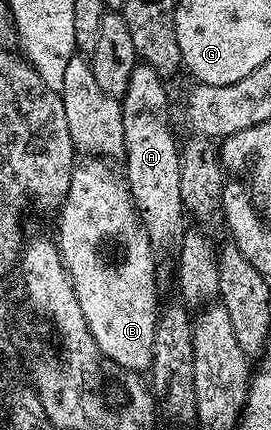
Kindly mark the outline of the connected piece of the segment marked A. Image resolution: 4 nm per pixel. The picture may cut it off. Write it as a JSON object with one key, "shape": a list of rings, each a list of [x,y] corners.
{"shape":[[[138,64],[131,72],[125,94],[120,97],[125,129],[123,181],[129,187],[141,225],[148,232],[149,245],[158,255],[172,255],[181,245],[187,229],[179,192],[181,146],[169,127],[169,94],[165,91],[165,82],[155,68]]]}

